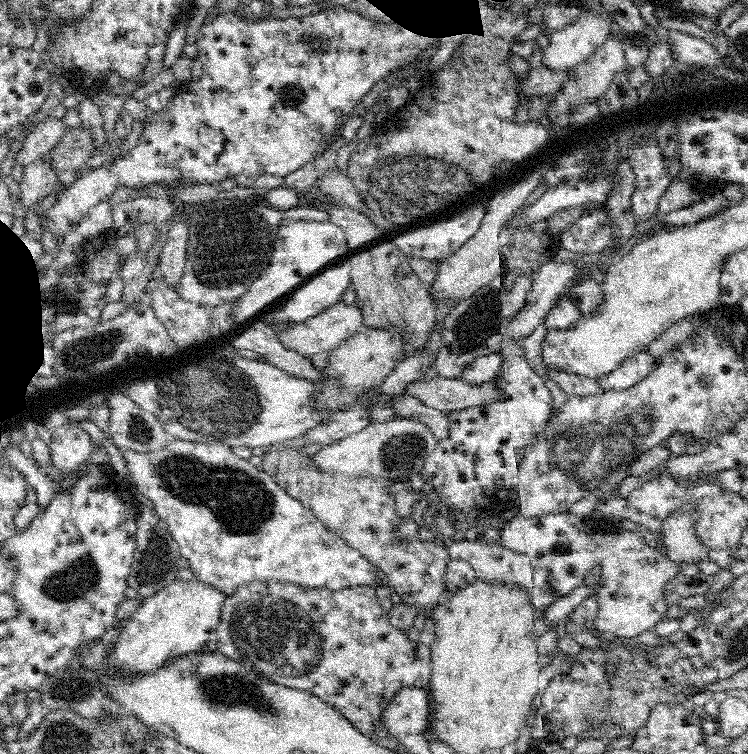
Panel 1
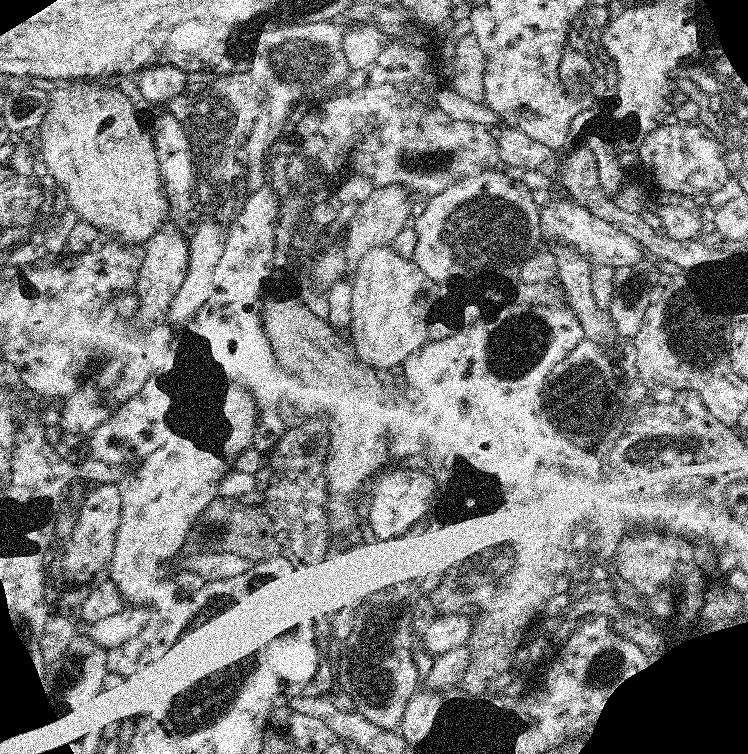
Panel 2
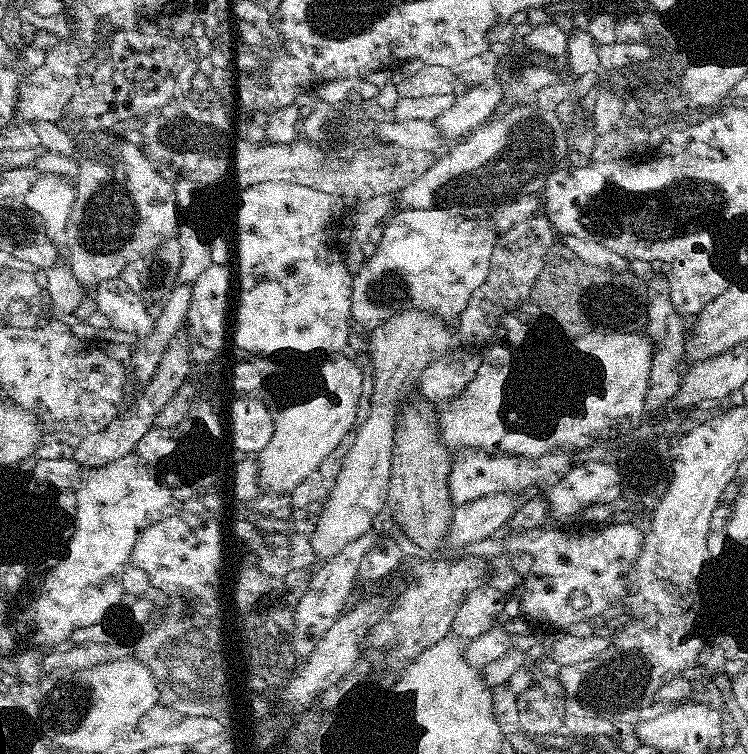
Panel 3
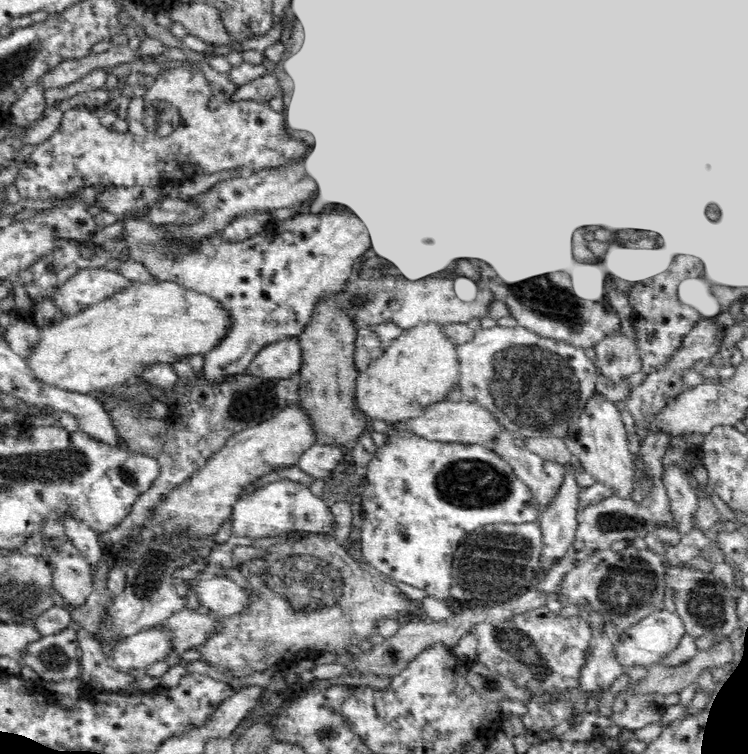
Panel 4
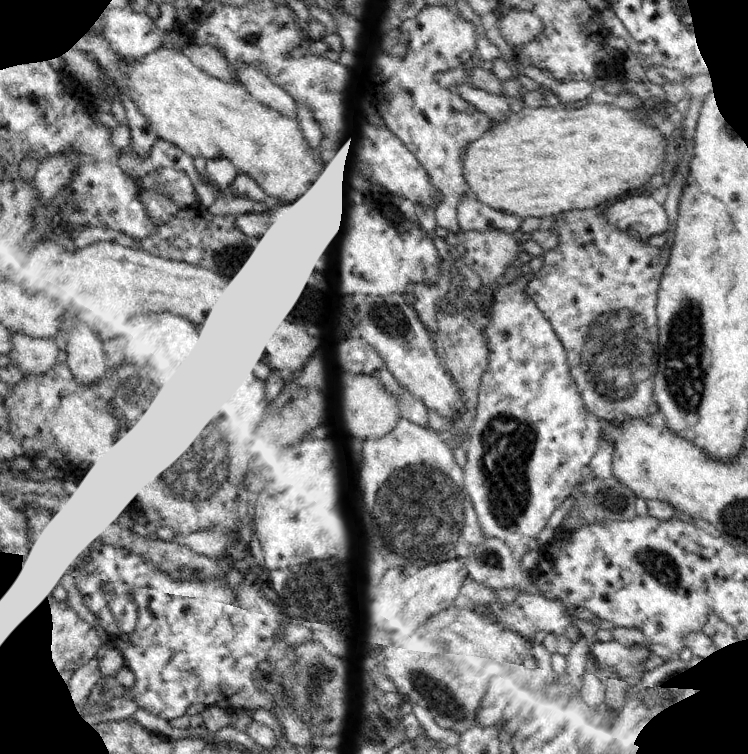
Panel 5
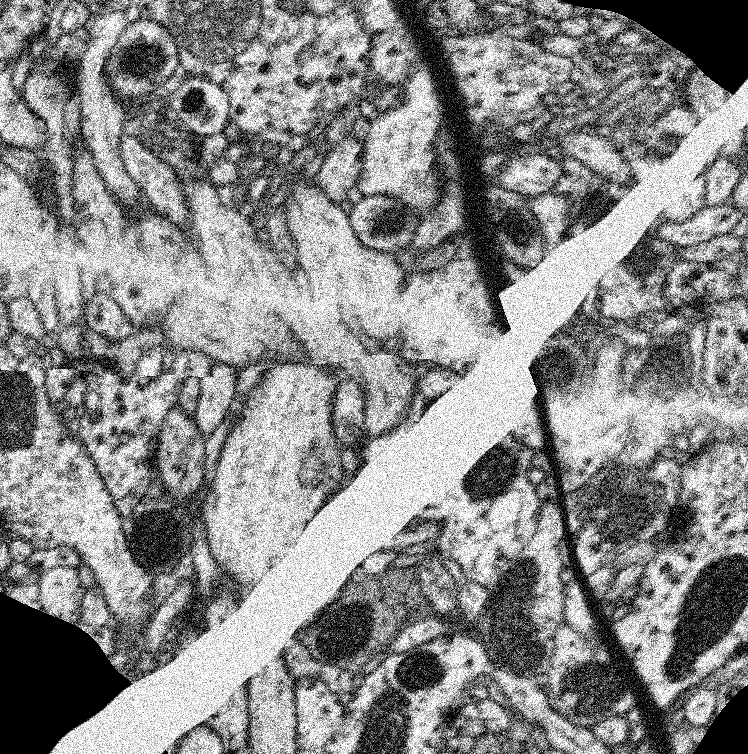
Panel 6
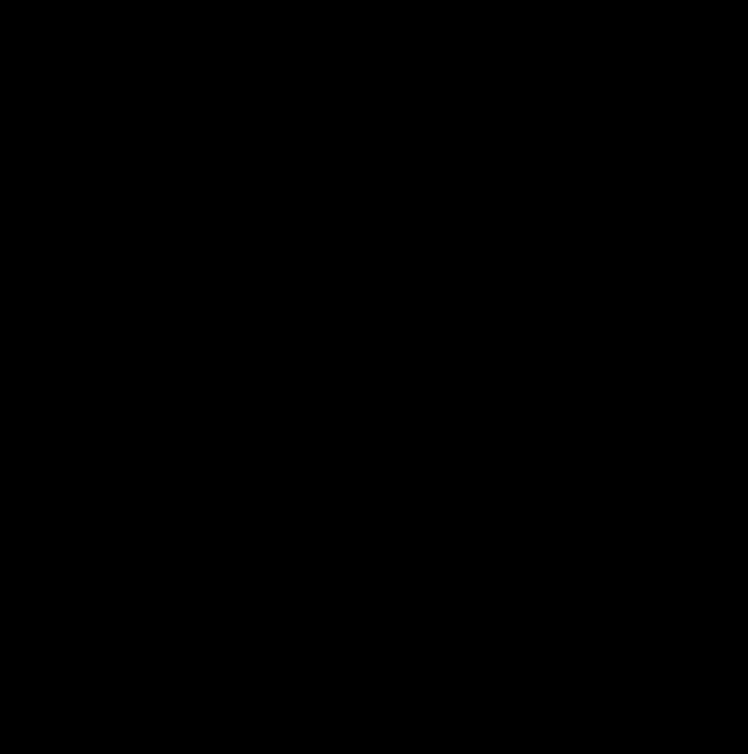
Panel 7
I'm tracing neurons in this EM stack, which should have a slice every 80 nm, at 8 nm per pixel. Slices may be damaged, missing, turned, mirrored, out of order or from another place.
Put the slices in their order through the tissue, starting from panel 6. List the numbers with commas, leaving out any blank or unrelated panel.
6, 3, 2, 4, 5, 1

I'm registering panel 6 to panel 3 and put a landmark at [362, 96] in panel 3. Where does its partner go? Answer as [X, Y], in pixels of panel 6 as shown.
[634, 564]

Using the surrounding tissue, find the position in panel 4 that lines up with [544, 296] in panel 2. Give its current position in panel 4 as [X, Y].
[535, 470]

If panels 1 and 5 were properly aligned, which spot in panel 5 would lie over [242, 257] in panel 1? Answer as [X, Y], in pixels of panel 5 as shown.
[333, 584]

